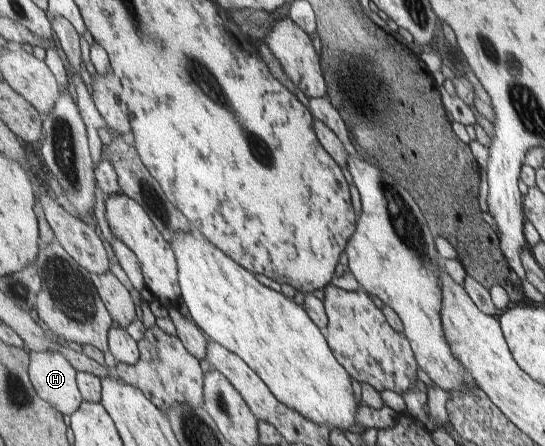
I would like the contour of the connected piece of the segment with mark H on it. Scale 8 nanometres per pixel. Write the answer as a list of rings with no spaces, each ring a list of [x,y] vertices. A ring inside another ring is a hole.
[[[31,350],[29,376],[39,396],[70,417],[83,404],[76,368],[62,352]]]

